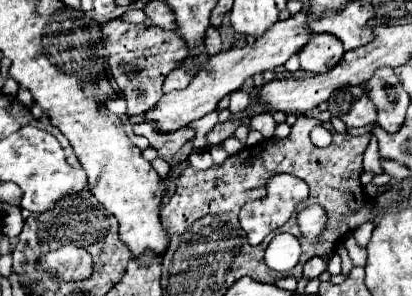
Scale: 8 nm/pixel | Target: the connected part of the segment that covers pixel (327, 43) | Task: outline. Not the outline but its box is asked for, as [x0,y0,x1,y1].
[299,34,345,74]

